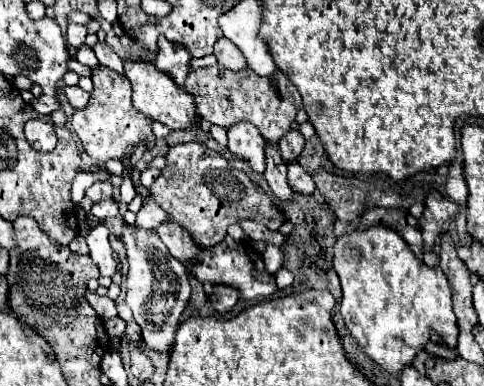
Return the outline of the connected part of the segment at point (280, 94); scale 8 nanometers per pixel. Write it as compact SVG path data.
M219 65L199 67L187 75L183 87L195 97L197 111L211 125L221 125L227 129L237 121L249 121L261 131L265 141L275 141L275 143L291 129L291 123L295 121L295 115L301 107L299 91L279 69L267 79L263 79L261 75L255 75L249 69L245 69L243 75L239 75Z

